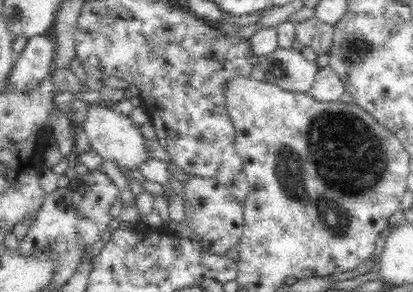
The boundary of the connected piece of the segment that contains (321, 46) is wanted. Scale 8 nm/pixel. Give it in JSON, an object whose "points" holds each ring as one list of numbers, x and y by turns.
{"points":[[316,16,312,19,306,19,294,22,295,39,303,46,310,46,317,55,327,53,334,32,334,25,327,24,319,20]]}

